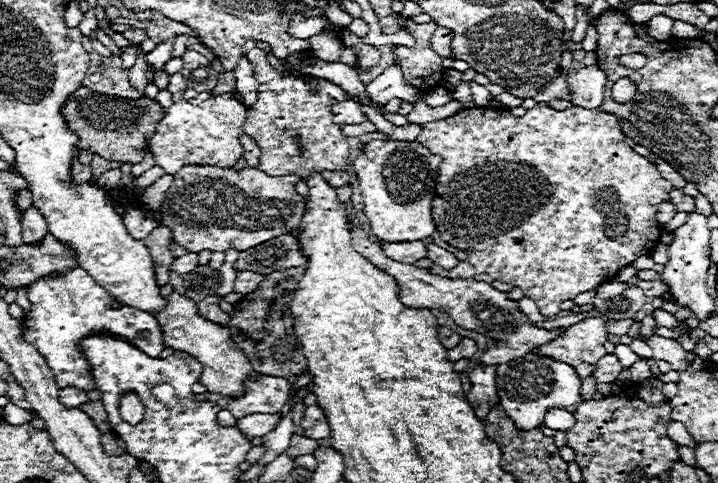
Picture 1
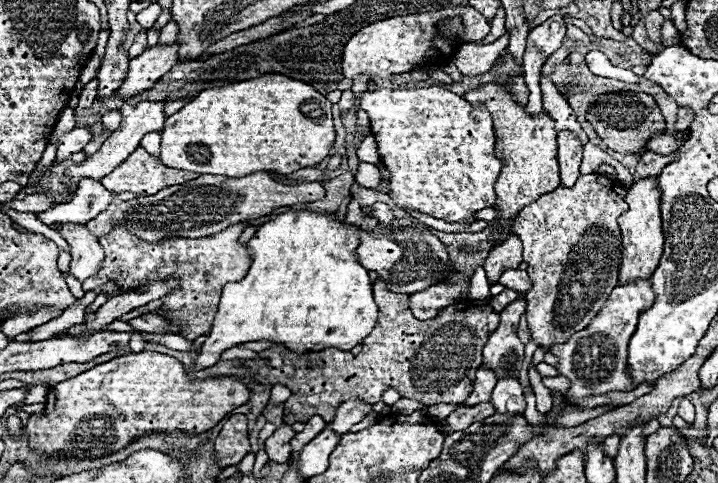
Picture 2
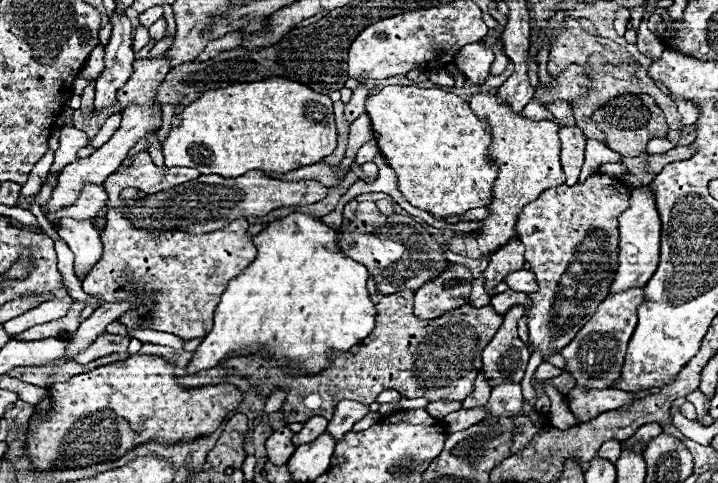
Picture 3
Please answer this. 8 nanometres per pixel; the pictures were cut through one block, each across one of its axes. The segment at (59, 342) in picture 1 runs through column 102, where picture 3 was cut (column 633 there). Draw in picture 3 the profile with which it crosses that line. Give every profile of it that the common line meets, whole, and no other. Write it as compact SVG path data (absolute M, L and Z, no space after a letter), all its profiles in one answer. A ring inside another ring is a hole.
M630 288L626 292L608 296L600 304L596 314L574 336L574 340L560 352L566 358L566 372L570 372L576 378L578 386L586 386L590 390L606 390L620 378L628 338L632 338L632 330L638 322L636 306L642 302L644 288Z

